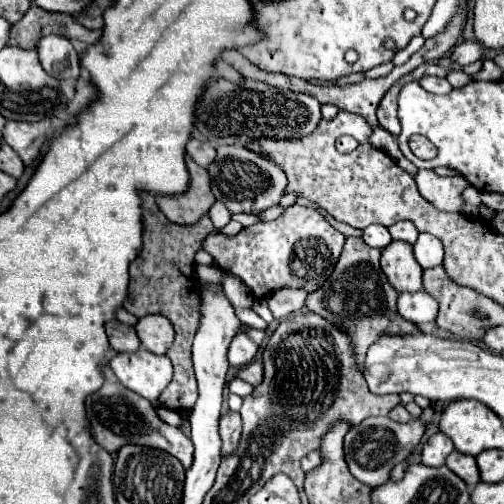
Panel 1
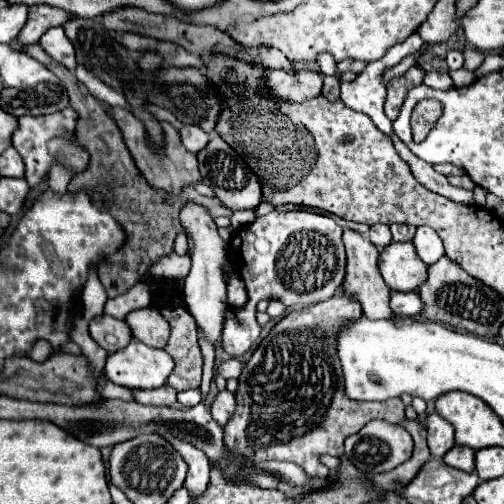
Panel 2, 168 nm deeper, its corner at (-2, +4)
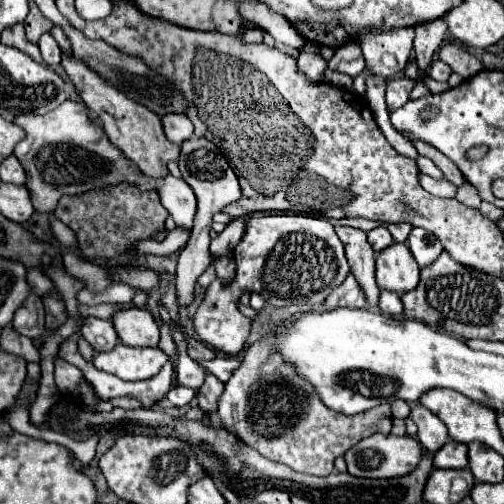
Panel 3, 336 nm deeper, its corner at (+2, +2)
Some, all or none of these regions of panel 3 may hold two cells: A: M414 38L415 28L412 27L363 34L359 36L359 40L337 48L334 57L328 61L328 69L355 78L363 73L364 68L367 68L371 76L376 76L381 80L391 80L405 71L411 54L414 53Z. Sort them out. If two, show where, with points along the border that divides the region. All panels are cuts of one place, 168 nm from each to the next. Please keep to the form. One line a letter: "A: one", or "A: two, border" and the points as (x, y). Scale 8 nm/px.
A: two, border (356, 41), (362, 54), (365, 67)

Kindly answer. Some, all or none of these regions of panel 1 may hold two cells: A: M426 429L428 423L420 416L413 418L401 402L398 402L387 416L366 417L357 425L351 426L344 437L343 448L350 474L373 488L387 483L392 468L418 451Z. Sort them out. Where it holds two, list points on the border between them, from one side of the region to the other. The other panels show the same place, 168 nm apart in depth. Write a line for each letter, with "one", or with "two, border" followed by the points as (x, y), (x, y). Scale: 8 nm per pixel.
A: two, border (386, 416), (394, 421), (402, 422), (412, 418)

